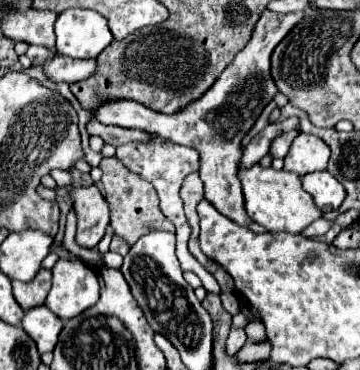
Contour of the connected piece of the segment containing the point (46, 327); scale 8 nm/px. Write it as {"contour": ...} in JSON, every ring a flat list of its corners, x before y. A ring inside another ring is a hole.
{"contour":[[35,306,23,316,23,330,35,340,41,354,53,352,61,328,61,318,57,318,47,306]]}

